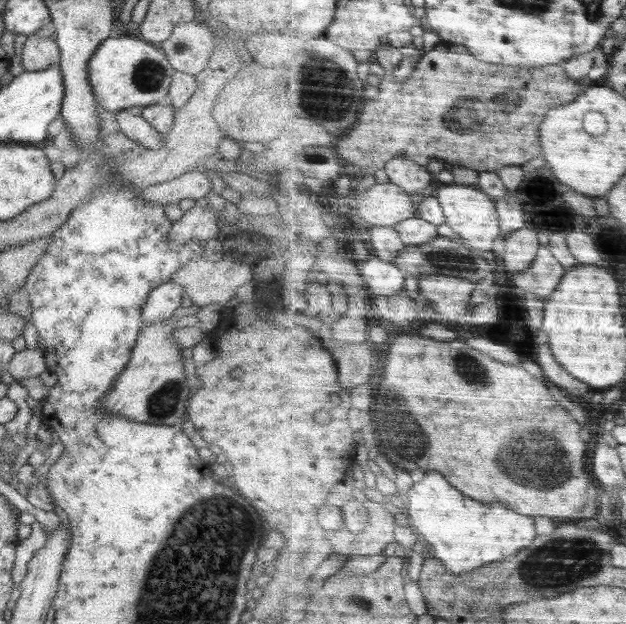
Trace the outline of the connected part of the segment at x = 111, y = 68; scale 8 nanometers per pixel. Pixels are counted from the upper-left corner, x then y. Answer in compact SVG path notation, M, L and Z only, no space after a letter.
M135 36L107 38L97 46L89 60L88 79L97 97L97 105L109 112L126 110L130 107L147 107L166 101L175 70L165 54L154 45Z

